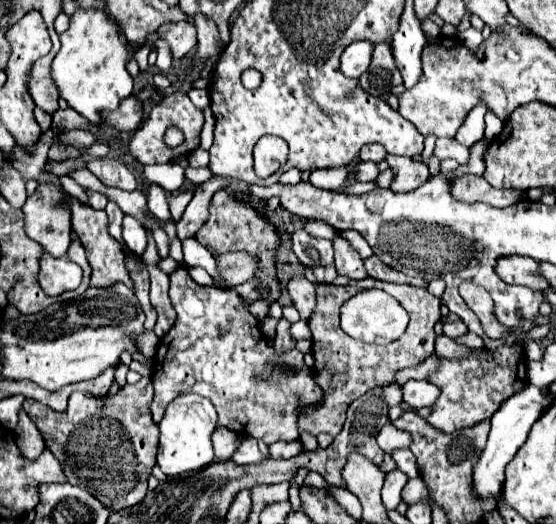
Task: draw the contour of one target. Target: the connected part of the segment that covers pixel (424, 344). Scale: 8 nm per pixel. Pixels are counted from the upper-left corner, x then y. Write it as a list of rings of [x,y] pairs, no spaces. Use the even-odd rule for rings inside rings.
[[[370,277],[360,283],[346,285],[346,287],[318,285],[316,287],[316,309],[308,319],[308,327],[312,334],[312,353],[316,359],[316,363],[310,370],[324,391],[324,399],[316,407],[304,411],[298,417],[298,431],[306,429],[312,423],[312,427],[318,433],[324,431],[324,433],[330,433],[332,437],[338,435],[344,425],[344,419],[346,419],[346,409],[352,401],[356,401],[358,397],[362,397],[366,391],[370,391],[374,387],[390,385],[394,381],[396,371],[414,367],[424,357],[428,357],[428,353],[434,353],[434,341],[436,341],[434,323],[438,319],[440,319],[440,297],[432,295],[426,287],[392,285],[392,283],[376,281]],[[370,287],[384,289],[386,293],[396,297],[400,301],[400,305],[406,307],[406,313],[410,315],[410,325],[408,325],[406,333],[398,341],[384,345],[384,347],[352,341],[352,337],[348,337],[340,327],[340,305],[346,303],[356,293],[370,289]],[[428,299],[430,301],[434,299],[436,303],[428,303]]]

